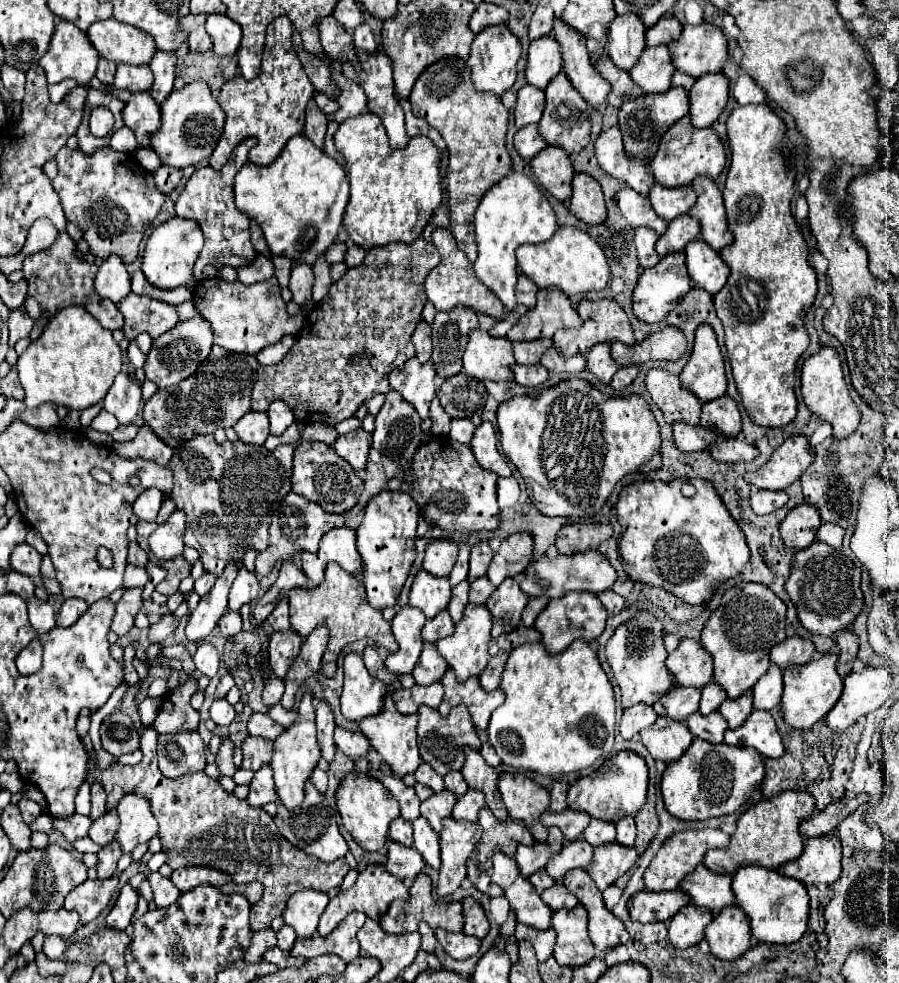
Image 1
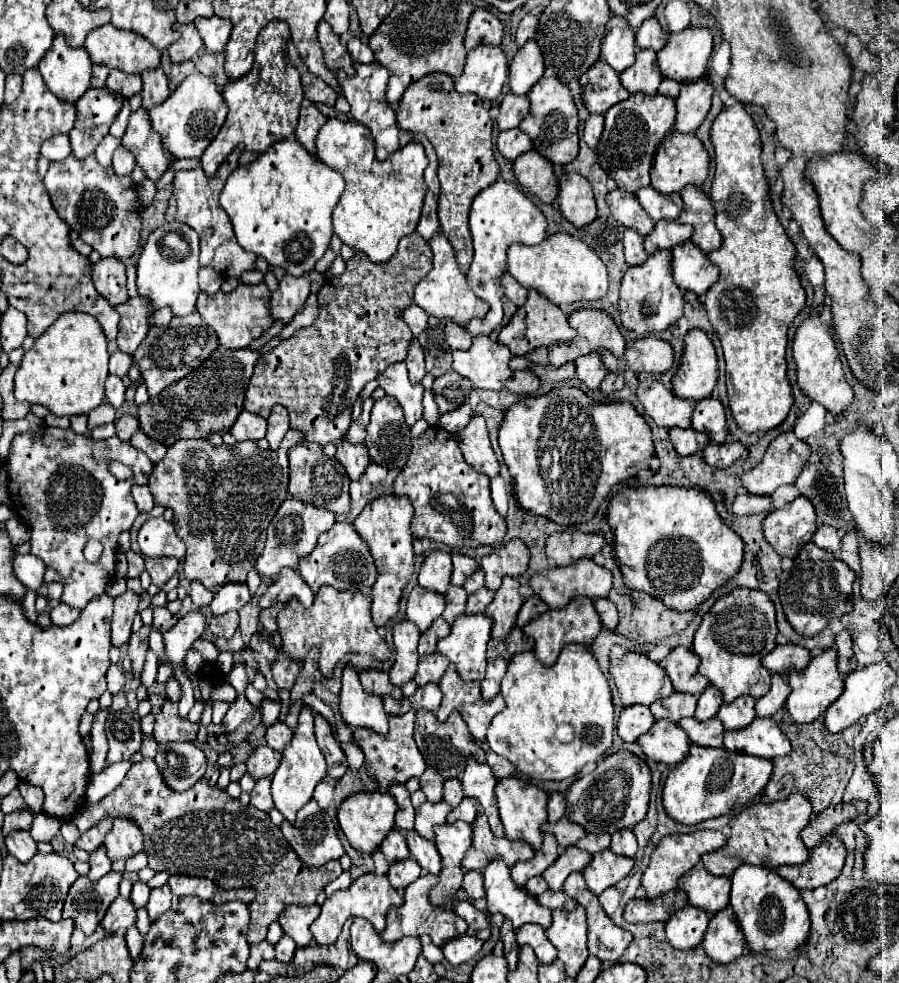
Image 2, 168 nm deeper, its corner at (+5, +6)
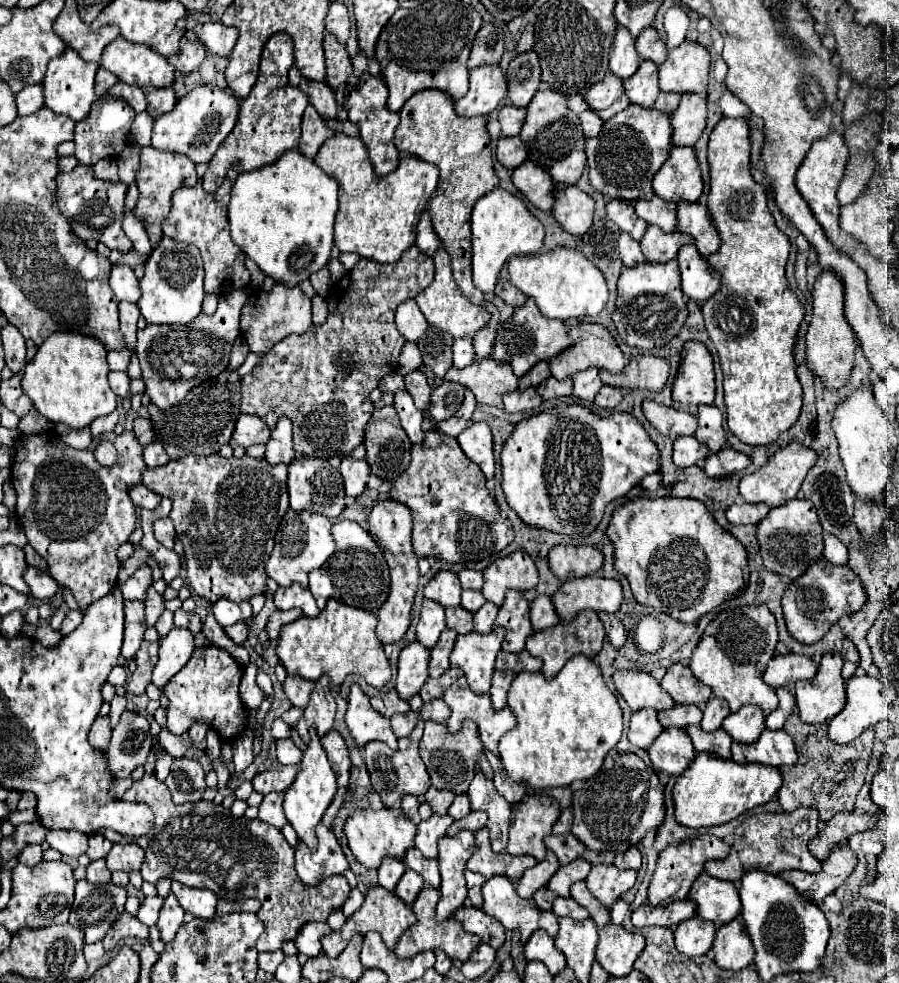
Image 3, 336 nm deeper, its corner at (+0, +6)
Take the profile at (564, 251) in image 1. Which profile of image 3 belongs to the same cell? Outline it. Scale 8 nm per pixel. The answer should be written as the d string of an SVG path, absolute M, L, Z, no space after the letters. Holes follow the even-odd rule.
M556 248L546 254L538 256L516 256L510 258L508 264L510 282L530 296L538 310L556 320L570 320L570 318L584 318L596 316L608 302L608 288L602 272L590 264L578 250L572 248Z

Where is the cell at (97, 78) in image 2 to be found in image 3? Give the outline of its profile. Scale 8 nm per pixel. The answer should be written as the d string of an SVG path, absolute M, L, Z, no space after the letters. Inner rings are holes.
M100 68L98 74L96 74L96 96L98 96L98 98L106 96L108 90L110 90L116 82L118 82L118 78L116 78L112 72L108 72L106 68Z

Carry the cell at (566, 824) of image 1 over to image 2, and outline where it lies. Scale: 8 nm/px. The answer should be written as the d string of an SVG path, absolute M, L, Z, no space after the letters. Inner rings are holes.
M561 818L557 824L549 824L545 822L543 824L543 832L553 832L557 836L557 842L559 842L559 848L567 848L567 846L573 846L579 838L585 836L585 830L581 830L579 824L573 824L569 818Z

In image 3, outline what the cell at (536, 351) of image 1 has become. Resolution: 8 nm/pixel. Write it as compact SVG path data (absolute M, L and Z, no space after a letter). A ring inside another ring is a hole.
M538 362L530 372L526 372L526 376L520 378L520 386L518 390L522 392L524 388L536 388L538 384L542 384L542 380L550 378L550 370L548 370L548 362Z

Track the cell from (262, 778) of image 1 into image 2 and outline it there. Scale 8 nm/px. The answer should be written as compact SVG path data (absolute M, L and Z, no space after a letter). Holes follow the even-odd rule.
M261 778L261 780L257 780L255 788L251 790L251 804L263 812L269 812L273 808L269 786L271 786L271 778Z

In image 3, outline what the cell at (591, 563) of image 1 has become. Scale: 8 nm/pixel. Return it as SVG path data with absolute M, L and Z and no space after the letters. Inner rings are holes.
M588 576L564 582L552 596L562 622L574 620L584 610L614 614L622 604L622 586L618 580Z

